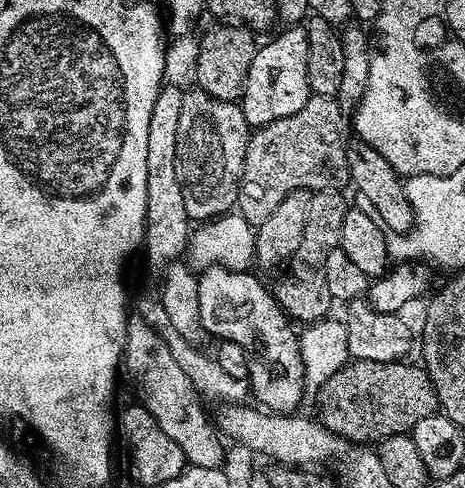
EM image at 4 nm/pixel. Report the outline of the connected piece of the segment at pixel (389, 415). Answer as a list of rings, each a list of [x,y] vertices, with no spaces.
[[[349,360],[322,382],[318,421],[330,432],[351,443],[379,443],[395,433],[408,433],[426,415],[437,412],[440,404],[428,370],[419,364],[399,361]]]

